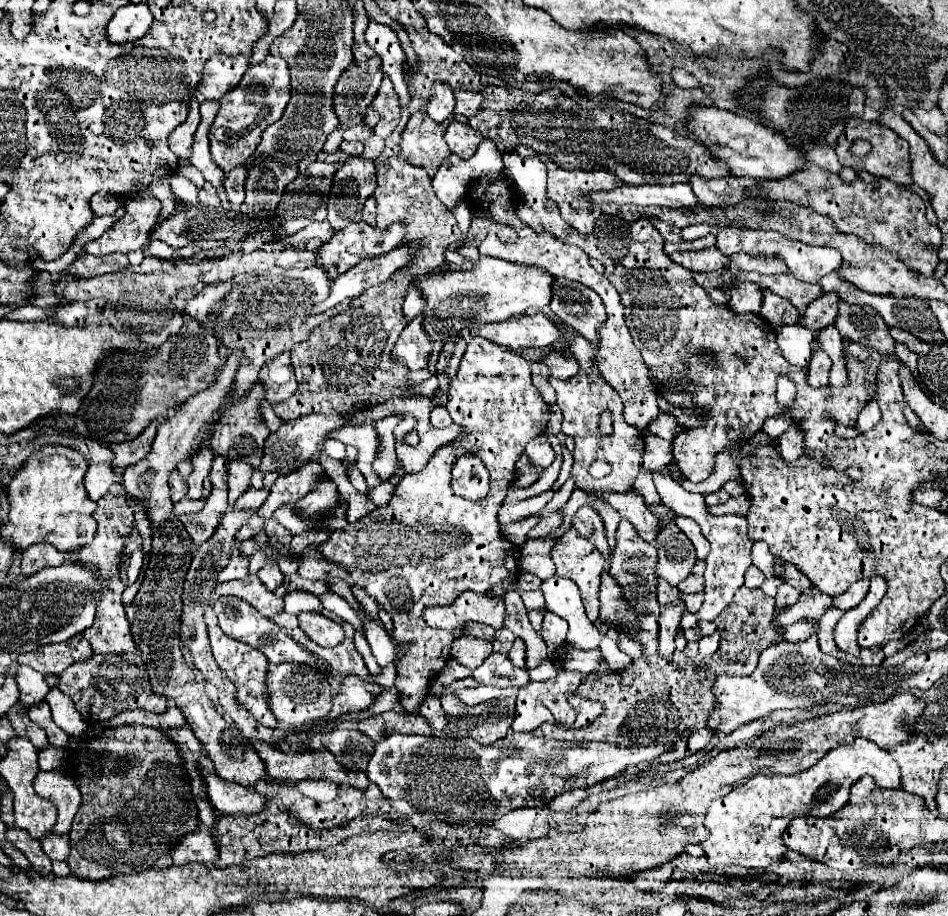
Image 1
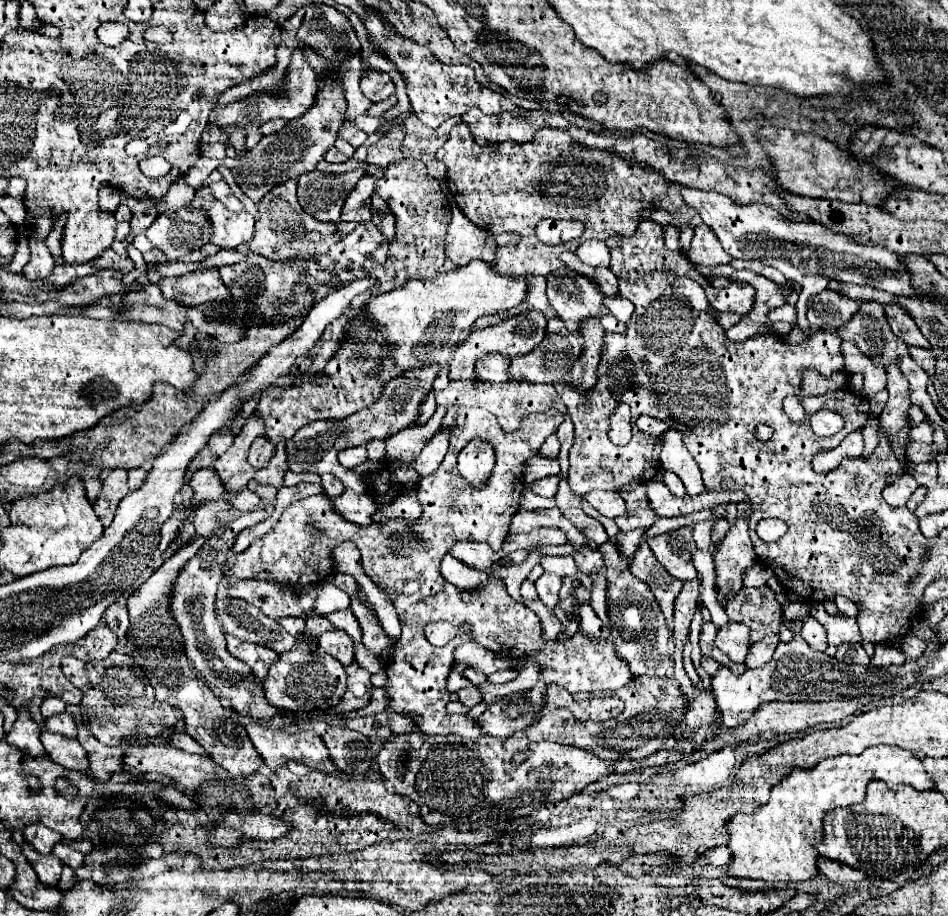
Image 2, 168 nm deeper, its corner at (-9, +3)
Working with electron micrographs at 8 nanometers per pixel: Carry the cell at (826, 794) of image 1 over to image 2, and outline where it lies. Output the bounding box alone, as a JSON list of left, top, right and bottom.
[728,746,932,882]

